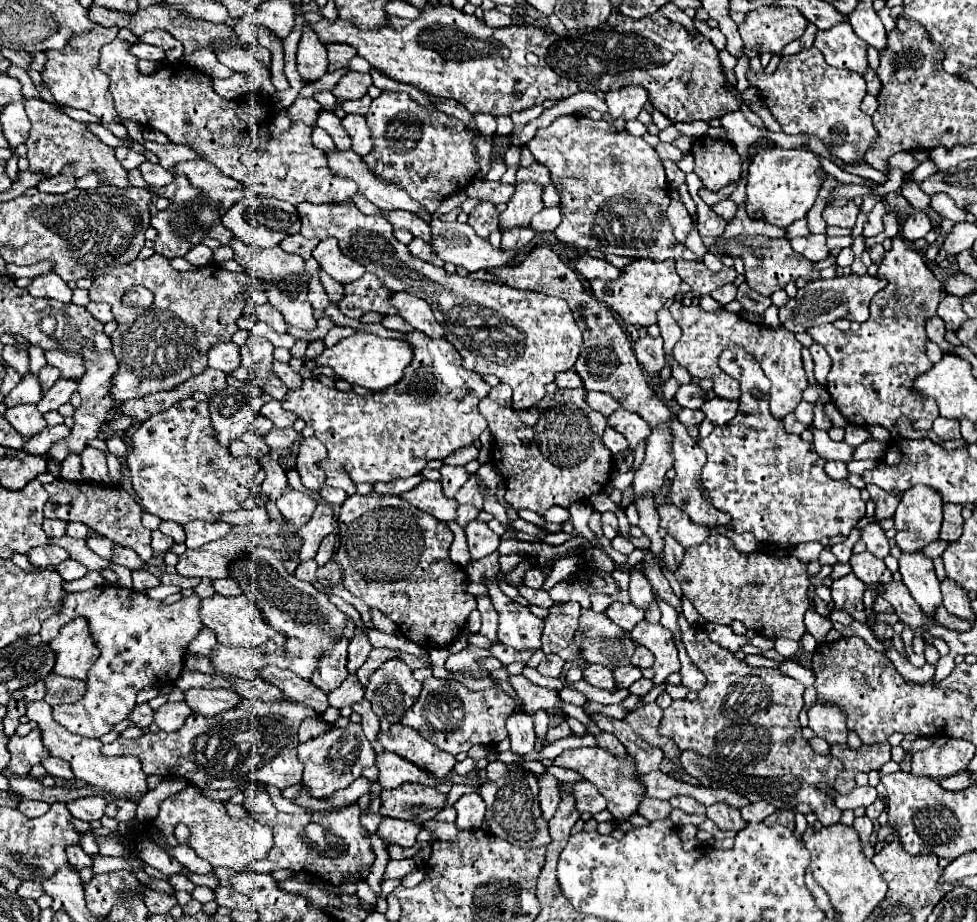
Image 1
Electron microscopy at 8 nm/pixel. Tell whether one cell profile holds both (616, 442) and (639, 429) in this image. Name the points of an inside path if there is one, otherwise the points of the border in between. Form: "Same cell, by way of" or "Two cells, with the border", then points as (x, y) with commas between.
Two cells, with the border (607, 424), (610, 424), (616, 431), (619, 431), (620, 433), (624, 434), (624, 437), (626, 437), (629, 446), (631, 447), (631, 451)

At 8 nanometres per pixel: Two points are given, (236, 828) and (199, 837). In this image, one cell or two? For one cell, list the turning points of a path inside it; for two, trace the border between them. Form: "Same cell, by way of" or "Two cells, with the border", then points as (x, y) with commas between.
Same cell, by way of (216, 828)

